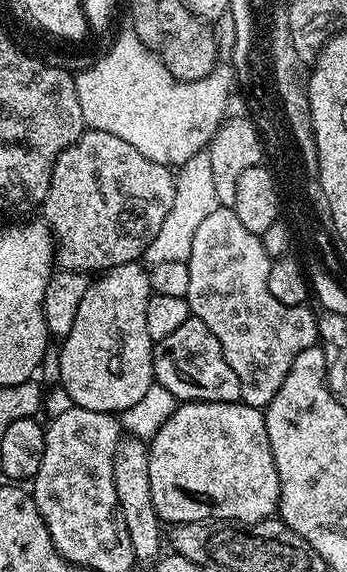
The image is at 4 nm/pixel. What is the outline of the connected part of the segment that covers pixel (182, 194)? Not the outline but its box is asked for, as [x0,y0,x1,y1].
[142,151,220,265]

